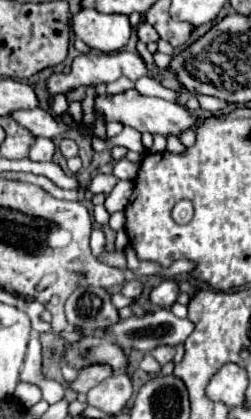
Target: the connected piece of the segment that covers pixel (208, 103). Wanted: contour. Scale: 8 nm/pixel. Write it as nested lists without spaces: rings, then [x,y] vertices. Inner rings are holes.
[[[197,95],[197,99],[200,107],[207,109],[207,111],[211,111],[211,113],[215,113],[215,111],[219,111],[219,109],[223,107],[223,101],[219,101],[219,99],[212,96]]]

